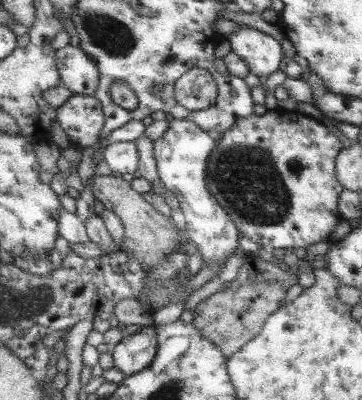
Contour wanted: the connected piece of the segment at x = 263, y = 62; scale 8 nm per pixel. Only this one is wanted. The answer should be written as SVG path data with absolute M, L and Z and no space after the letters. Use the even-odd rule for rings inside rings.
M245 24L239 26L228 39L233 53L248 65L253 75L267 80L280 70L280 63L284 59L282 43L258 29L246 27Z

